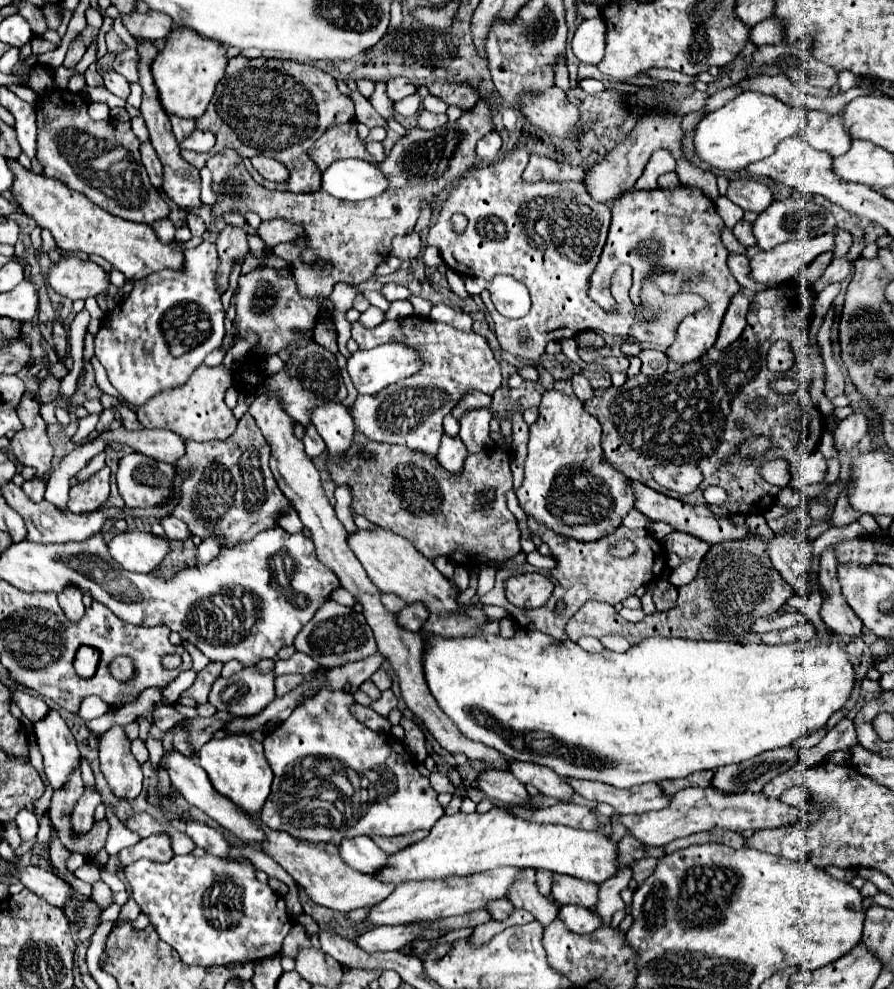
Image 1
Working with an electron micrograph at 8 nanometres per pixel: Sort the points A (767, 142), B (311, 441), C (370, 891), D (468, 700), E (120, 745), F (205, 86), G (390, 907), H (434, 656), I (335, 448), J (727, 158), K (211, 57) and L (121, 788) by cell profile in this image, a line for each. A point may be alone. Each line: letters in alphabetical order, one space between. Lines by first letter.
A J
B
C
D H
E L
F K
G
I

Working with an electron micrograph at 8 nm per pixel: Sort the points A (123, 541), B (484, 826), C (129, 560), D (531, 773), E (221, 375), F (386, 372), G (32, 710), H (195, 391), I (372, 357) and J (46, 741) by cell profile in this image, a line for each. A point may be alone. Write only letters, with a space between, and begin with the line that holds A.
A C
B
D
E H
F I
G
J

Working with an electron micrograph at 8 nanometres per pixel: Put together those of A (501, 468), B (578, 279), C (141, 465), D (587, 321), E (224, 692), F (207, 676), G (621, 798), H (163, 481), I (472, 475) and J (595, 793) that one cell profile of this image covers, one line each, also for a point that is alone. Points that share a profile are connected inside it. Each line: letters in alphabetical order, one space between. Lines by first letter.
A I
B D
C H
E
F
G J

